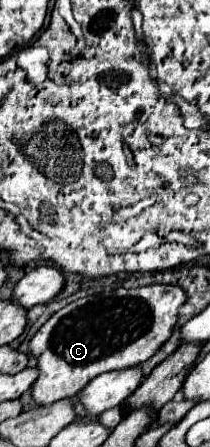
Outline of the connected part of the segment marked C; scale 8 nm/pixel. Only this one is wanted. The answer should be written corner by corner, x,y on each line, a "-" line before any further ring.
143,286
143,288
115,288
107,290
103,296
87,296
79,298
59,312
55,312
31,338
29,342
29,354
37,358
37,370
39,376
31,388
33,400
39,406
53,404
61,398
75,396
89,380
103,372
111,370
125,370
131,366
137,366
151,358
157,348
171,336
171,330
177,322
177,310
185,302
185,292
179,286

